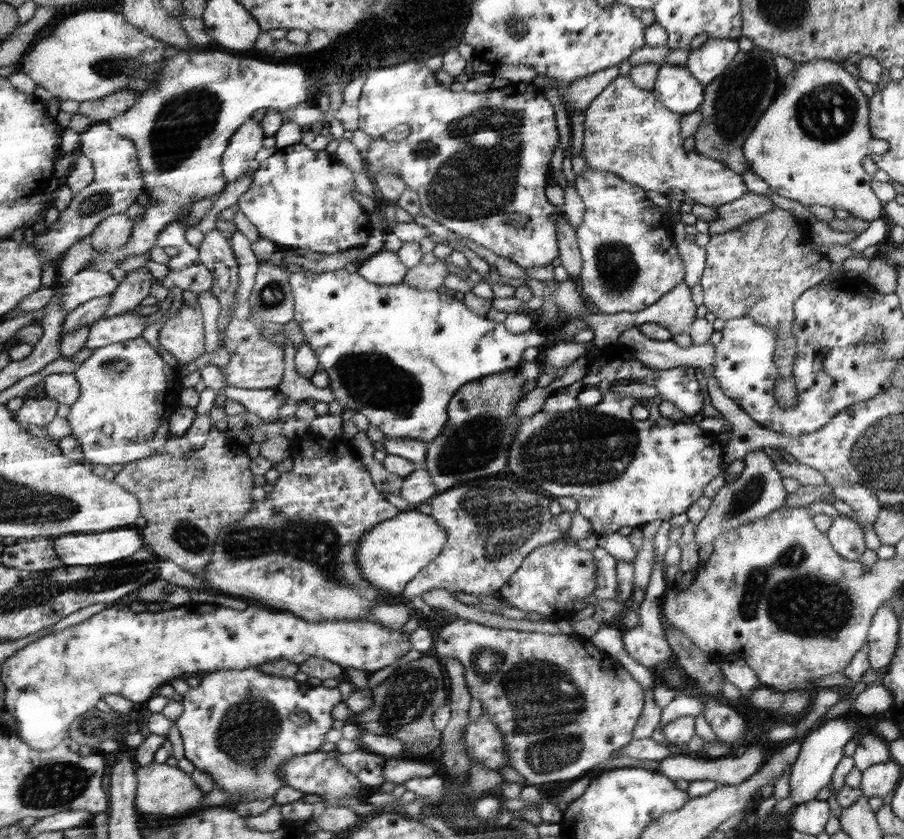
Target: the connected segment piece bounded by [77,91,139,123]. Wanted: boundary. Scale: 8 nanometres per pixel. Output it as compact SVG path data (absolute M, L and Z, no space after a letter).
M118 91L103 99L84 101L79 104L78 113L85 114L93 122L107 122L124 114L138 99L138 93Z

